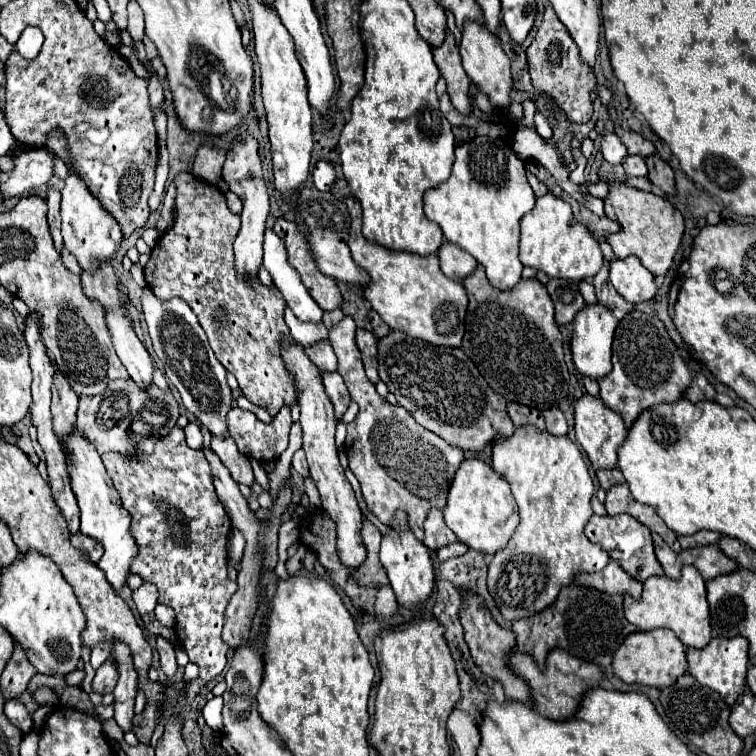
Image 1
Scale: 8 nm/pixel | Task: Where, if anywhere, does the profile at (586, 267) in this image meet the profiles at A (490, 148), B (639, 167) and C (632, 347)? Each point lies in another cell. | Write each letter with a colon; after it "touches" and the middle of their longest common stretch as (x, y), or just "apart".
A: touches (519, 233)
B: apart
C: apart

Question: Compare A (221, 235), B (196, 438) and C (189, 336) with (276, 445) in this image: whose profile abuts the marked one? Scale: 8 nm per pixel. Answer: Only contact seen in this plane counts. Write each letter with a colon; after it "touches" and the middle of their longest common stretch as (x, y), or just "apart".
A: touches (281, 408)
B: apart
C: touches (227, 420)

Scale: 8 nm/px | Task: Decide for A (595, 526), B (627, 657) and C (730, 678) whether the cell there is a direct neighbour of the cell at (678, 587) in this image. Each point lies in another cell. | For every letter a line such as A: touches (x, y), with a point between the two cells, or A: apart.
A: touches (652, 576)
B: touches (665, 628)
C: touches (700, 648)

